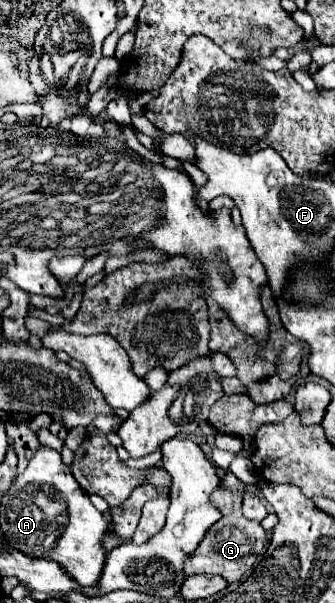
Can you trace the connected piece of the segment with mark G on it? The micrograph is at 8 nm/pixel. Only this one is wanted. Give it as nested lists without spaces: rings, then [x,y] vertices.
[[[216,489],[214,495],[210,495],[210,503],[214,503],[214,507],[218,507],[218,511],[222,511],[222,519],[218,523],[214,523],[214,527],[210,527],[210,531],[206,531],[202,543],[186,557],[184,573],[186,575],[212,573],[212,575],[224,577],[228,583],[242,581],[252,571],[256,557],[262,553],[262,549],[266,545],[266,531],[262,529],[262,525],[258,521],[246,519],[242,515],[242,511],[240,511],[242,491],[232,493],[232,491]]]

